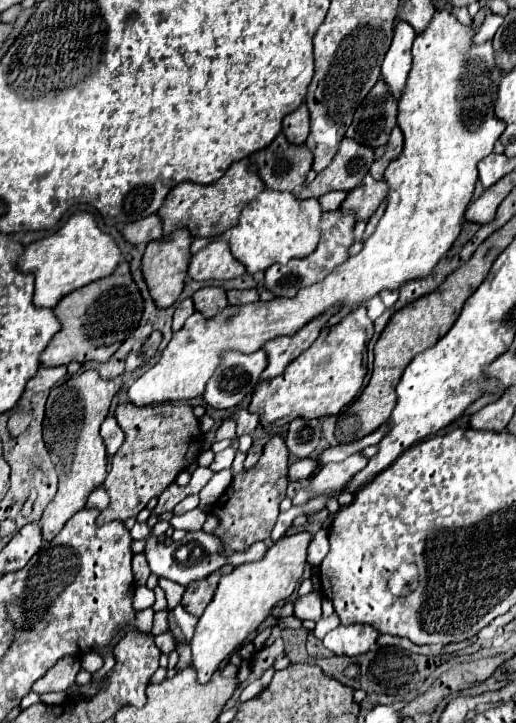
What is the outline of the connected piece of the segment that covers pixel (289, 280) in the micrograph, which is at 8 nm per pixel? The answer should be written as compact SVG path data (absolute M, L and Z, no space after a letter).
M335 210L335 212L323 212L321 222L319 222L319 230L321 230L321 240L319 246L315 248L313 254L305 256L305 258L297 258L297 260L289 260L287 264L273 264L271 268L267 268L265 272L265 286L275 294L275 296L295 296L301 288L311 286L313 282L319 282L321 278L325 278L335 266L343 264L349 258L349 248L355 244L355 236L353 236L353 228L355 228L355 216L353 212L343 212L343 210Z

